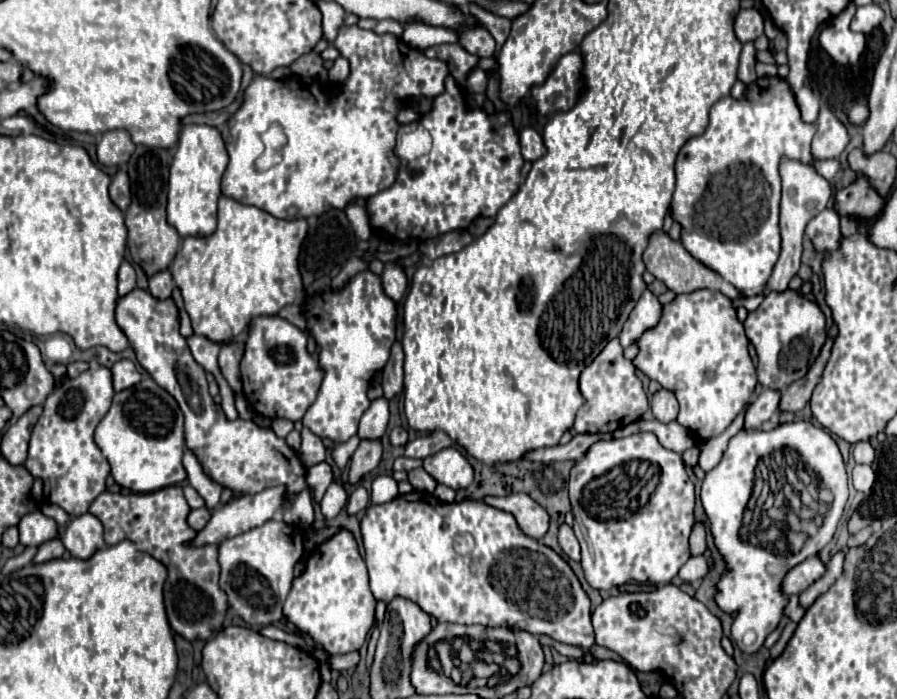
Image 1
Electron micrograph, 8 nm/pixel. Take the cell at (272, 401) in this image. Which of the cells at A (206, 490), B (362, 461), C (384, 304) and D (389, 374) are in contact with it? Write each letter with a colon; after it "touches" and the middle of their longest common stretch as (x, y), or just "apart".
A: apart
B: apart
C: touches (318, 389)
D: apart

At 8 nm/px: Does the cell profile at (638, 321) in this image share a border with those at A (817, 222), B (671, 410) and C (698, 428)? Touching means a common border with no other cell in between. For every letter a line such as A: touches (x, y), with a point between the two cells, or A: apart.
A: apart
B: apart
C: touches (651, 326)

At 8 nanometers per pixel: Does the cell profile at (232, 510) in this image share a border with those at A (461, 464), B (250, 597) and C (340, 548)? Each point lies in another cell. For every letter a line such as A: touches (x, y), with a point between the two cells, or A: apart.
A: apart
B: touches (248, 529)
C: apart

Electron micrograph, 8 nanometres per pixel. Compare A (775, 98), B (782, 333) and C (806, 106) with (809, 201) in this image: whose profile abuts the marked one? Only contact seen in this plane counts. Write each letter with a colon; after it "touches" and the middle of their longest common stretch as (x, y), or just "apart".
A: touches (801, 161)
B: touches (776, 291)
C: apart

